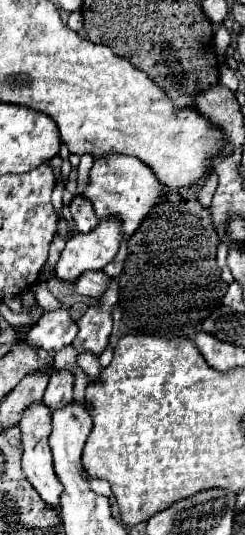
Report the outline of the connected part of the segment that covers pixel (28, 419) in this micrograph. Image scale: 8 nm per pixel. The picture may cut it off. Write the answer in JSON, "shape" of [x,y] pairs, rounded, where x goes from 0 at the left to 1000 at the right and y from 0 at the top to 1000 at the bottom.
{"shape":[[[143,753],[94,772],[94,783],[86,783],[78,798],[86,798],[86,813],[94,813],[94,884],[118,895],[118,903],[151,914],[167,933],[192,944],[233,948],[241,929],[257,921],[257,907],[216,880],[216,854],[208,854],[208,839],[200,839],[200,828],[192,828],[200,813],[208,813],[208,772],[184,772],[184,757]]]}

